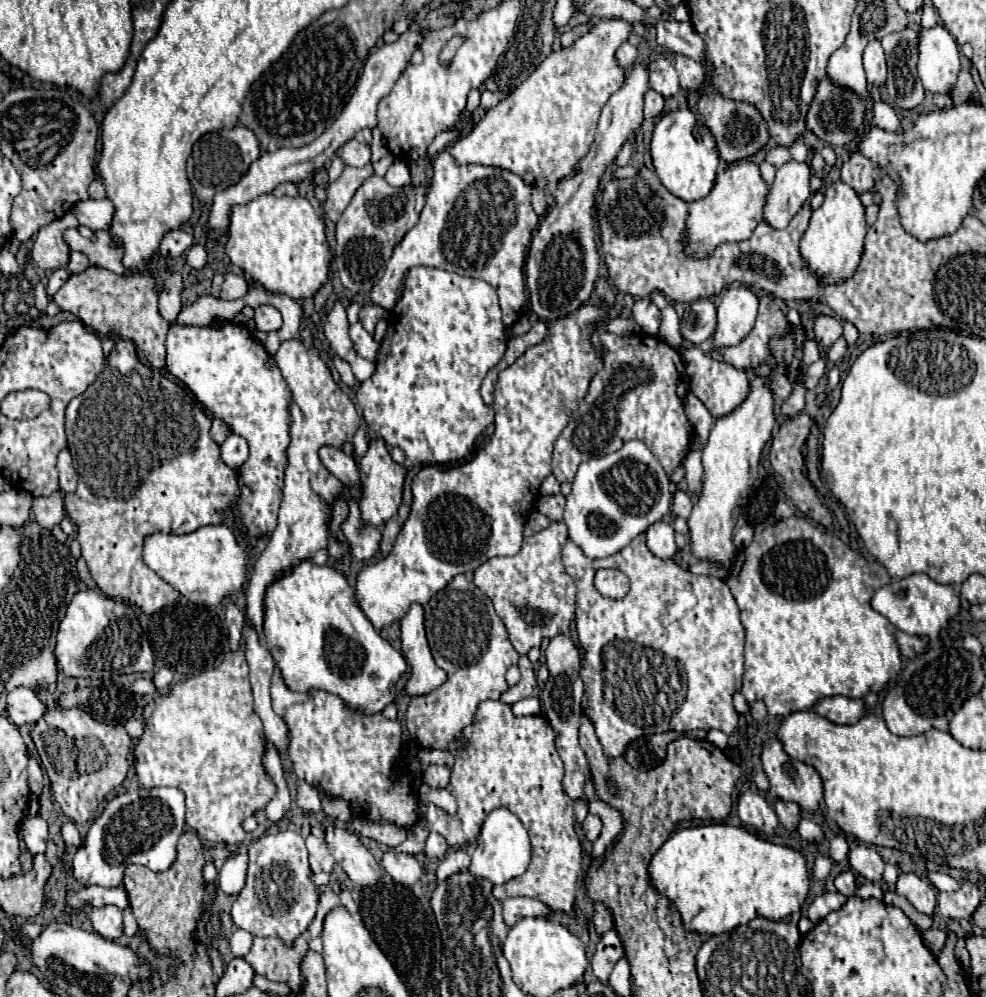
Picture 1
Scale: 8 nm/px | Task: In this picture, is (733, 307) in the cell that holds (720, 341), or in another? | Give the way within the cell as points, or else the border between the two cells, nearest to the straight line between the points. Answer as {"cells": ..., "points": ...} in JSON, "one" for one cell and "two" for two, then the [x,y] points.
{"cells":"one","points":[[722,339]]}

